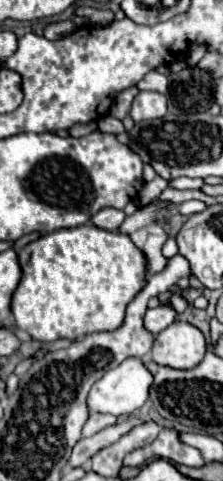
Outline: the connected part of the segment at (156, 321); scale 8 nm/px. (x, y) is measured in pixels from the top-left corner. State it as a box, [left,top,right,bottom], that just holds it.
[144,305,176,335]

